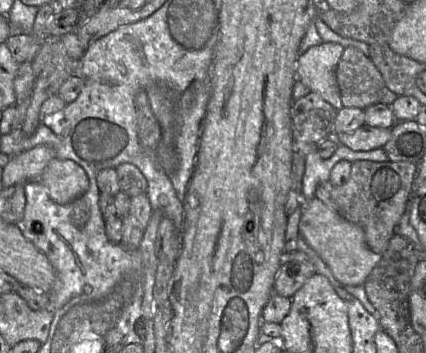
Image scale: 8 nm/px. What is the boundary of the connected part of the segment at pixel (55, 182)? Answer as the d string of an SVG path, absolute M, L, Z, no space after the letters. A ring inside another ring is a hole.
M53 158L47 165L40 182L45 186L49 197L57 204L66 205L81 197L89 188L89 180L84 169L72 160Z

